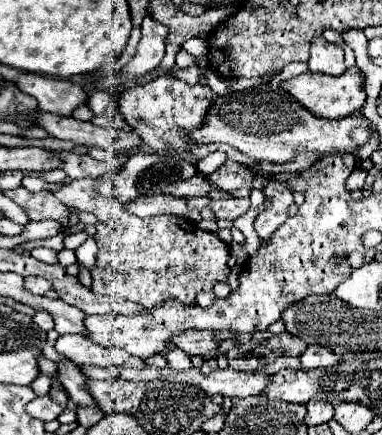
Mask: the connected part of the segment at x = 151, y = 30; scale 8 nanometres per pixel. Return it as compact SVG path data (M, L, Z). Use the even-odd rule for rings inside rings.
M145 16L141 24L141 40L137 46L137 54L129 60L123 72L129 72L129 74L153 72L165 56L165 46L167 46L165 34L169 34L169 30L165 30L161 22L153 22L153 18Z

